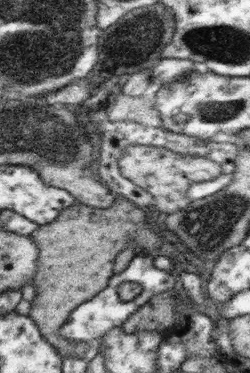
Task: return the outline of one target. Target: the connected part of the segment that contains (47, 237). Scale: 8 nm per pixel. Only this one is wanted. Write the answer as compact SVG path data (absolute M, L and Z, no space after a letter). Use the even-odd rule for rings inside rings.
M115 196L113 203L104 209L75 202L68 210L60 212L54 222L38 226L38 230L30 234L40 254L40 266L36 266L32 284L36 292L44 294L42 302L38 304L36 298L32 298L27 316L36 324L42 339L48 341L59 356L68 352L68 348L64 348L64 339L58 335L60 326L67 320L67 314L106 286L106 280L112 276L112 262L116 254L126 248L124 220L128 220L126 212L130 210L134 210L134 204L122 196ZM76 266L80 266L80 270L76 270Z

